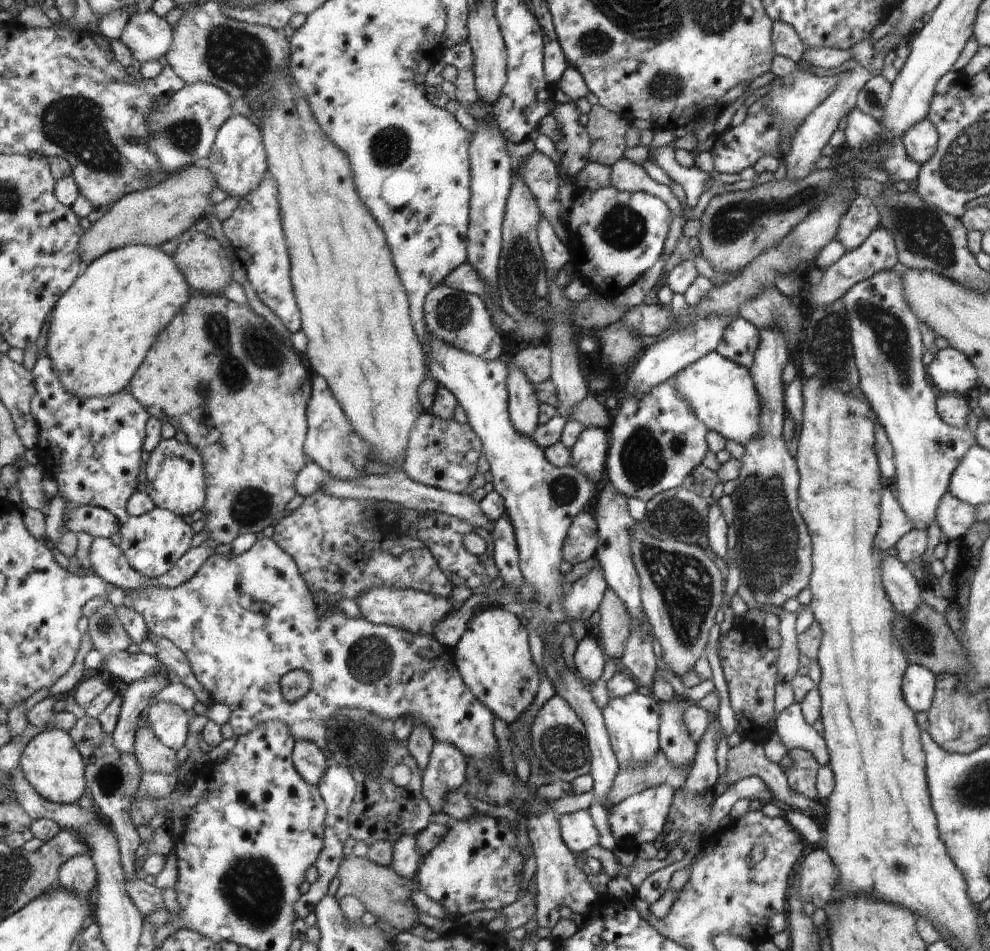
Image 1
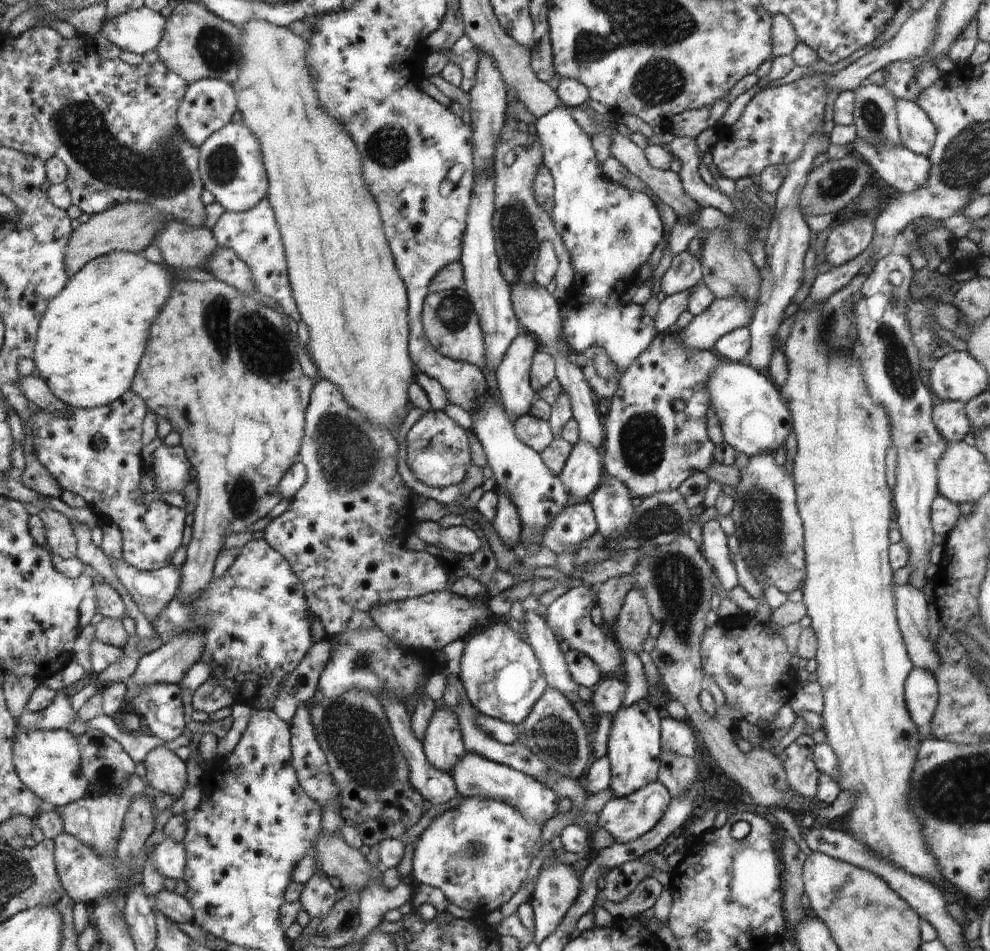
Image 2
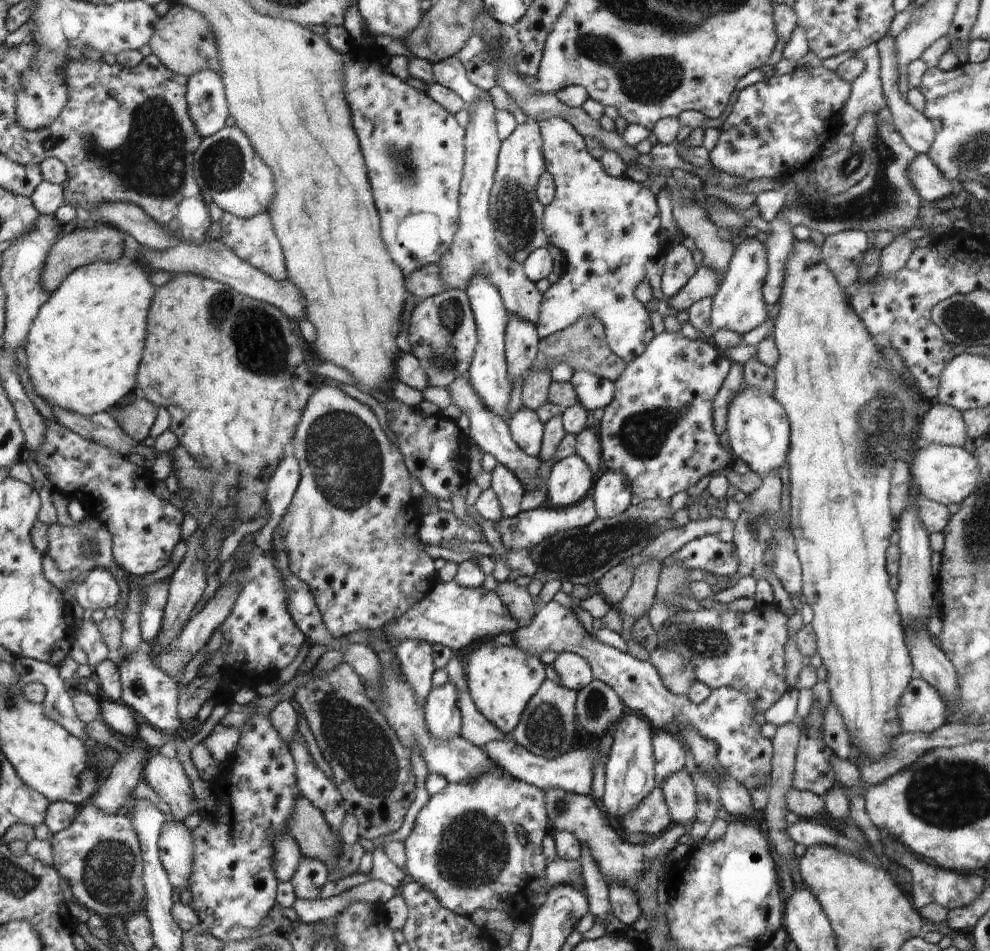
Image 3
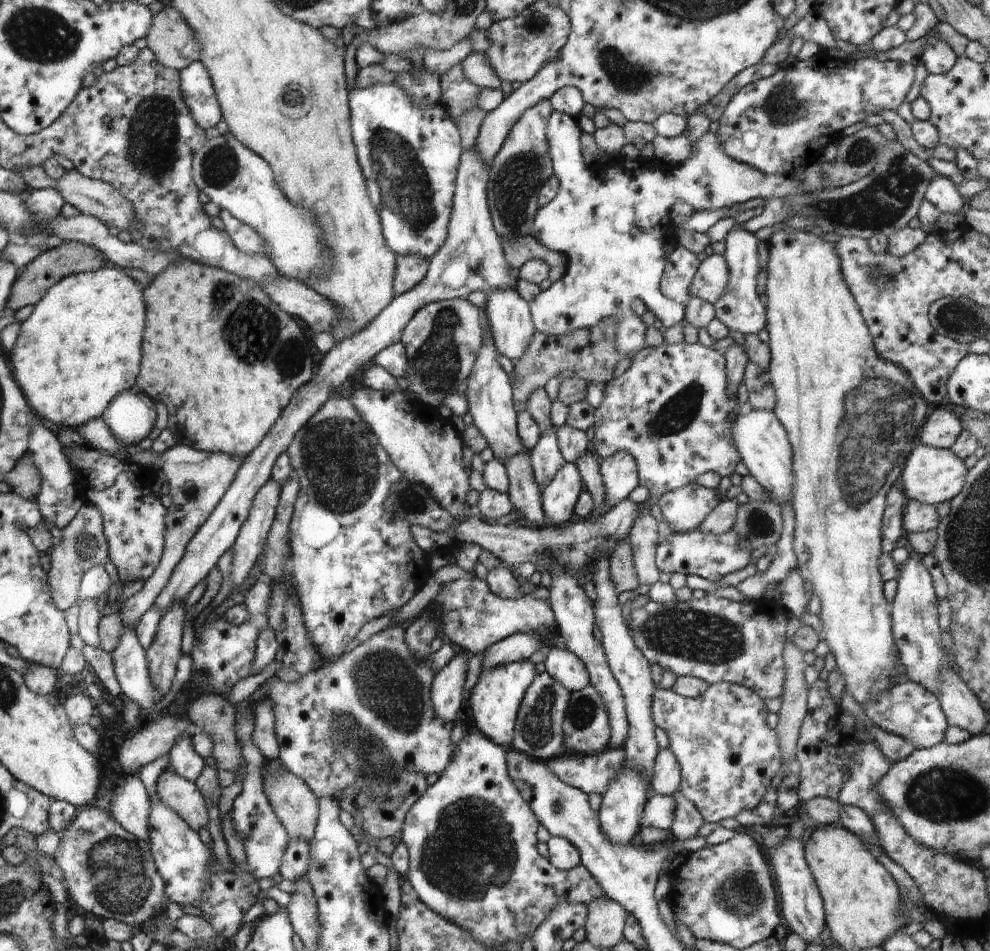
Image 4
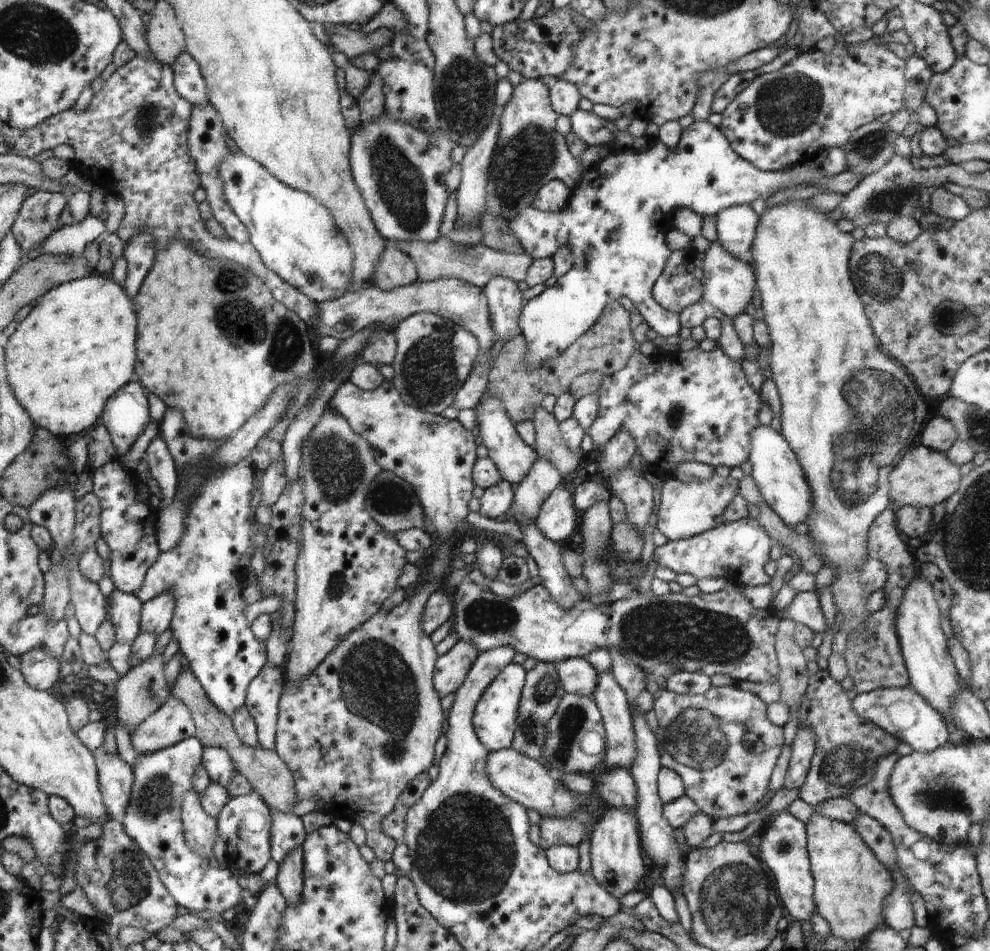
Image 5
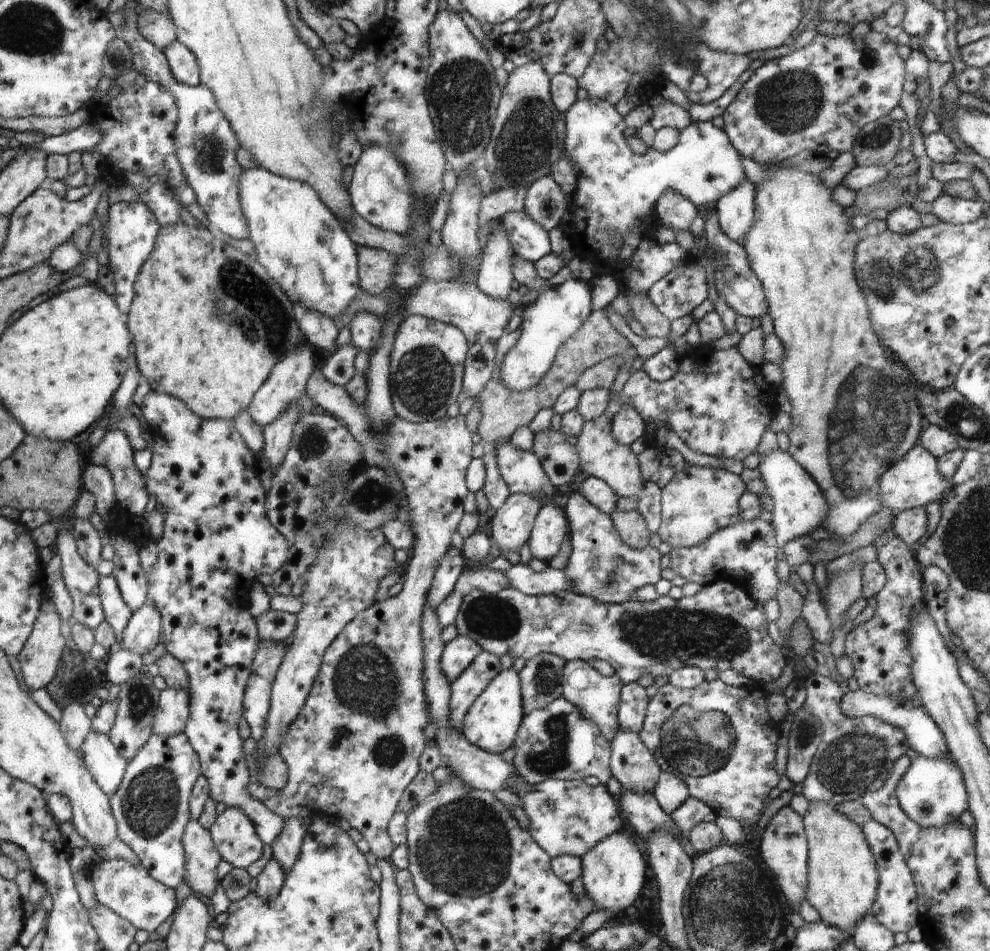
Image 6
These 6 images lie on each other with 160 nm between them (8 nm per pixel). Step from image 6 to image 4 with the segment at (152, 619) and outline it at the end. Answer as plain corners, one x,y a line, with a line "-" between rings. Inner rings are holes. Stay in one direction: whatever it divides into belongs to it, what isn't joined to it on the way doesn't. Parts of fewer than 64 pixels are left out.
476,144
470,146
470,149
464,152
459,168
455,206
452,208
451,224
448,224
448,240
439,252
429,259
428,274
424,276
420,284
405,294
396,295
391,305
382,314
376,316
368,326
364,326
364,330
358,330
358,334
352,334
344,340
337,340
337,344
322,360
320,372
316,372
311,382
300,388
294,395
291,403
284,408
283,415
276,420
275,426
267,434
267,438
246,458
246,462
240,466
236,479
230,484
222,500
218,502
212,514
190,540
180,564
170,576
170,582
164,586
164,590
156,598
155,606
162,615
172,604
178,604
178,600
188,598
196,585
206,579
209,572
217,566
220,557
235,544
258,490
271,479
276,457
287,451
292,438
303,429
304,424
307,424
312,416
316,415
316,412
320,411
322,404
330,398
330,394
338,386
342,386
350,376
354,376
364,363
367,365
368,362
372,363
375,357
388,346
401,342
404,328
416,312
420,311
420,308
447,299
467,300
469,294
475,291
482,291
486,296
490,296
498,288
517,290
517,280
512,278
512,272
504,256
502,239
496,233
494,218
491,217
487,202
488,172
490,172
490,165
486,166
480,160
480,154
476,152

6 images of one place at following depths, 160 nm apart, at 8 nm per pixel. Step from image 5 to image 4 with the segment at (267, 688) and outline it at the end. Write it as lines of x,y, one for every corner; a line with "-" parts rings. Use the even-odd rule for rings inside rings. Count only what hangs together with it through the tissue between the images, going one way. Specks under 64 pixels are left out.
265,698
254,706
255,720
252,740
267,760
279,759
279,740
275,733
275,712
270,699

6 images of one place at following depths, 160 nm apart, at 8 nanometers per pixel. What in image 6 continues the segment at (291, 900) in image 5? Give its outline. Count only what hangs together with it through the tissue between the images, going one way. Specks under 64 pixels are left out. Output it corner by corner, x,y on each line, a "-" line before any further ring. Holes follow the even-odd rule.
288,818
286,824
280,832
280,836
276,838
276,842
272,842
273,858
280,864
280,868
286,874
292,870
292,866
296,864
302,846
302,840
306,835
310,818
298,819

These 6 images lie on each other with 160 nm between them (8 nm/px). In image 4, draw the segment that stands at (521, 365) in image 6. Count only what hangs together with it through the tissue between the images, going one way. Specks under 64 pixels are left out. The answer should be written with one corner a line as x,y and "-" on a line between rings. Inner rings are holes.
552,112
550,122
547,124
547,143
548,143
548,154
550,154
552,166
553,166
553,175
558,178
560,187
557,193
557,196
554,196
548,204
544,207
539,208
539,212
535,218
535,226
534,230
530,232
530,235
536,238
536,240
540,240
540,244
544,244
548,250
552,250
555,252
560,252
560,254
564,254
566,258
569,259
567,272
565,276
562,276
557,283
552,283
550,287
546,290
542,290
538,296
534,298
532,301
528,301
528,306
530,309
530,314
532,316
532,323
534,326
534,330
536,332
542,332
542,334
548,334
548,336
561,336
564,334
568,334
568,332
575,332
580,328
593,328
598,326
599,324
603,324
606,320
611,318
616,318
616,348
620,353
621,360
618,365
617,374
622,375
628,368
630,368
632,362
631,358
634,358
642,348
646,346
646,332
647,328
644,324
642,318
638,316
632,310
632,302
636,298
640,298
642,302
647,306
648,311
652,311
652,314
656,316
656,319
662,321
662,325
667,329
675,326
676,324
680,324
682,320
686,320
685,317
685,306
680,304
680,302
676,302
676,300
671,300
662,294
660,290
660,284
662,282
662,278
664,275
664,268
666,267
666,252
664,252
664,244
666,244
666,236
668,236
668,228
670,228
670,216
671,216
671,208
672,205
678,201
682,200
686,203
689,203
690,206
694,209
695,212
698,210
718,210
718,208
729,208
734,205
742,204
742,202
748,202
749,200
754,200
755,198
772,198
772,196
777,198
786,198
786,196
796,196
796,194
800,194
800,192
814,192
814,190
825,190
831,189
833,187
830,186
830,180
826,178
822,174
822,170
820,170
819,164
812,164
810,166
806,166
806,168
798,168
796,170
796,174
791,176
780,176
780,174
764,174
762,172
758,172
756,168
752,168
752,166
748,166
746,164
740,164
738,161
734,160
731,156
728,156
724,149
722,148
722,144
716,135
708,132
707,135
704,135
702,138
698,138
698,142
694,142
692,146
692,152
690,152
690,156
688,156
688,160
682,164
682,166
678,168
668,168
668,164
663,164
661,162
652,161
650,162
648,159
642,159
642,162
638,163
640,168
636,168
635,171
626,170
625,157
619,157
618,160
612,164
610,168
604,173
600,175
595,175
590,171
590,165
584,164
583,158
583,150
582,150
582,133
593,135
596,132
596,128
592,118
588,118
585,115
580,115
578,118
570,117
568,114
563,114
562,112

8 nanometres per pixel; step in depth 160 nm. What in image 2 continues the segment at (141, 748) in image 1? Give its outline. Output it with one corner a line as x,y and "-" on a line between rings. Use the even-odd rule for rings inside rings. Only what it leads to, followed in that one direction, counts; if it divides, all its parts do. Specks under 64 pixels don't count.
153,748
142,763
146,781
156,792
165,792
179,799
186,786
186,764
168,748

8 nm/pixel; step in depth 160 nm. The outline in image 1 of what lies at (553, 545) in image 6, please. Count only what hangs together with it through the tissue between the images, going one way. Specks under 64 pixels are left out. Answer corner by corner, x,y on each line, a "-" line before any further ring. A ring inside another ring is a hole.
585,428
571,448
570,465
579,469
594,484
602,483
606,477
607,456
610,440
606,429

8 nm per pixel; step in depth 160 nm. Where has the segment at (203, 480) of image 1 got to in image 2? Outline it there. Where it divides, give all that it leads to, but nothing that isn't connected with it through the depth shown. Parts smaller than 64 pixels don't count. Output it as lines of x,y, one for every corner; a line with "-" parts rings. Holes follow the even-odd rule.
158,442
150,467
155,472
156,491
159,493
181,490
188,481
194,480
190,458
182,445
175,447

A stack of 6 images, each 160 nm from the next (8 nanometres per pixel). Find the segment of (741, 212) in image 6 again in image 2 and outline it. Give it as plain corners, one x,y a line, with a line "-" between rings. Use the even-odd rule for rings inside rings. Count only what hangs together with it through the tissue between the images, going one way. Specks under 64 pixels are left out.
718,297
683,329
675,332
678,340
694,350
714,350
715,342
734,329
748,327
755,309
742,297

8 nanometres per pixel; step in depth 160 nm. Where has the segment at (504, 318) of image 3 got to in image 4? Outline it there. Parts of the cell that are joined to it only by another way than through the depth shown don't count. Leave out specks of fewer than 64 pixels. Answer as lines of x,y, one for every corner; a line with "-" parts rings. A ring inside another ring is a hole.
488,318
486,326
487,332
483,337
483,348
480,348
478,352
474,371
467,377
468,388
466,388
465,396
473,424
478,427
486,439
488,447
494,453
494,458
503,462
512,456
516,456
516,454
520,454
520,452
528,453
528,450
524,448
519,437
518,410
514,406
514,390
511,386
511,378
498,363
500,354
494,345
494,340
492,340
492,330
488,324

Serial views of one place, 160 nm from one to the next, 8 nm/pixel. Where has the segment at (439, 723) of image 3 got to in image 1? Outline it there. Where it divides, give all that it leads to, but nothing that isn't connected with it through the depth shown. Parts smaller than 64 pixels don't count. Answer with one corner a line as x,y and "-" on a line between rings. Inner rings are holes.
436,741
422,772
424,798
433,812
440,811
447,794
466,783
468,760
466,754
448,741

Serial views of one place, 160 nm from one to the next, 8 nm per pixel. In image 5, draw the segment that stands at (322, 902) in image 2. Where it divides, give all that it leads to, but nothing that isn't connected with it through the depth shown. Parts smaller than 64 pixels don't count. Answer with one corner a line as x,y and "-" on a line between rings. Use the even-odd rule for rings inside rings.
274,810
270,814
272,814
271,858
280,866
282,860
286,860
294,848
303,846
307,835
300,817

